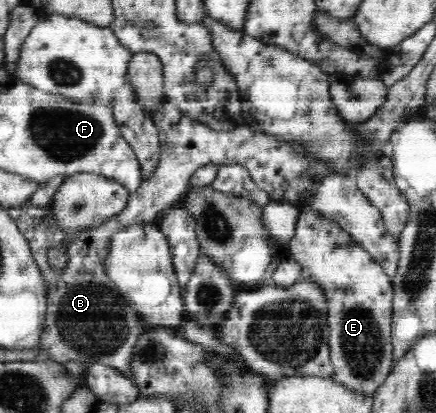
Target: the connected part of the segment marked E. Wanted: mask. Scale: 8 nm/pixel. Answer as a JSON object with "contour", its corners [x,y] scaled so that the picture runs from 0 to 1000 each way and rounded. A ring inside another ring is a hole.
{"contour":[[[688,506],[674,571],[663,586],[661,613],[693,649],[690,676],[727,678],[745,702],[755,738],[755,860],[764,886],[761,915],[807,947],[856,959],[876,935],[906,884],[899,838],[901,688],[851,617],[807,569],[775,550],[761,530],[748,530],[734,511]]]}

